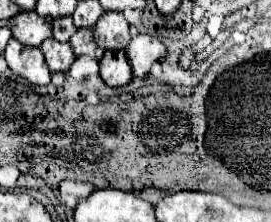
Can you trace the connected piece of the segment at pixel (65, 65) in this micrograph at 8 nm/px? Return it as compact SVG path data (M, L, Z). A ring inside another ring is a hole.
M49 38L45 44L41 44L41 52L51 72L67 72L75 62L75 54L69 42L57 42L55 38Z

